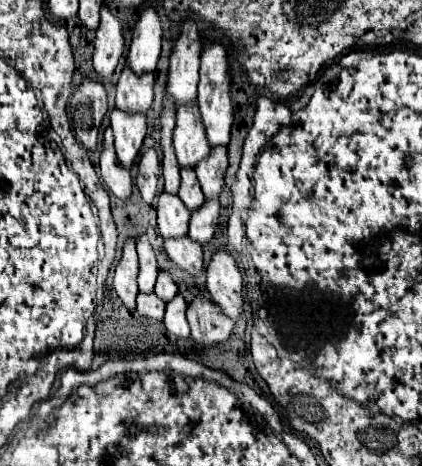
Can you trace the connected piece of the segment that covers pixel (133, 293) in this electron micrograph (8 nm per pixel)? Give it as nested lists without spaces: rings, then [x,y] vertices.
[[[127,239],[123,245],[123,257],[119,265],[115,267],[115,277],[113,277],[113,287],[121,301],[125,303],[127,309],[135,309],[135,297],[137,297],[137,273],[139,263],[137,263],[137,251],[135,251],[135,239]]]

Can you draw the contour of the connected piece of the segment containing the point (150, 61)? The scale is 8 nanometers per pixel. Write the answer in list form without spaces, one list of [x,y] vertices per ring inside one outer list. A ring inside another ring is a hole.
[[[147,7],[141,11],[139,21],[133,29],[131,51],[127,55],[127,63],[137,75],[147,73],[147,71],[155,71],[159,53],[161,53],[159,15],[153,7]]]

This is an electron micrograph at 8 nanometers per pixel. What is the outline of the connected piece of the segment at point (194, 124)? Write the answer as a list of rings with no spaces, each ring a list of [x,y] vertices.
[[[197,101],[195,105],[183,105],[183,109],[179,109],[173,145],[181,167],[195,167],[203,157],[209,155],[211,149],[207,133],[203,133],[203,123],[199,121]]]

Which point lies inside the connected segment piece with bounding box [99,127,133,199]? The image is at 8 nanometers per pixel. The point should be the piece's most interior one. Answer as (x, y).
(117, 178)

